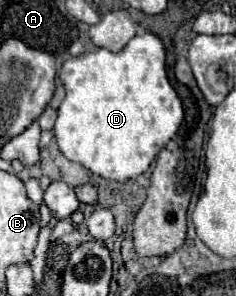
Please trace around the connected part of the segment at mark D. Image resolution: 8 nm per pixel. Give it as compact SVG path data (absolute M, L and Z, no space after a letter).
M151 32L135 36L119 52L95 48L93 52L69 58L65 60L59 76L67 90L67 96L59 106L59 116L53 128L59 150L69 160L83 164L101 178L125 182L143 174L157 158L157 154L165 148L165 144L177 134L183 122L183 104L167 78L163 42L159 40L159 36Z

